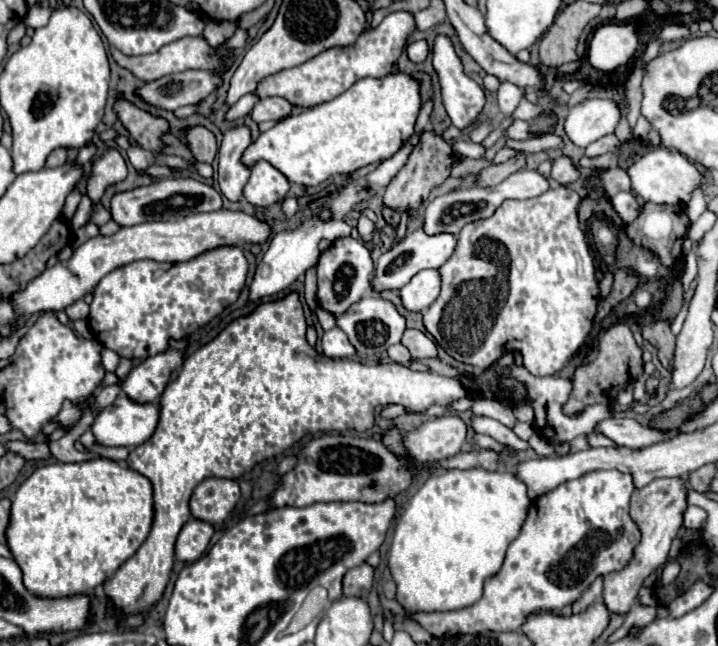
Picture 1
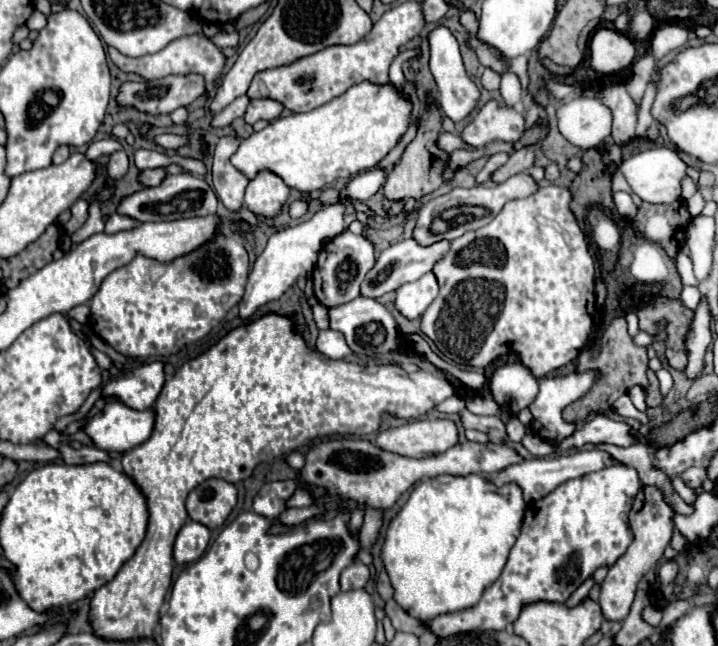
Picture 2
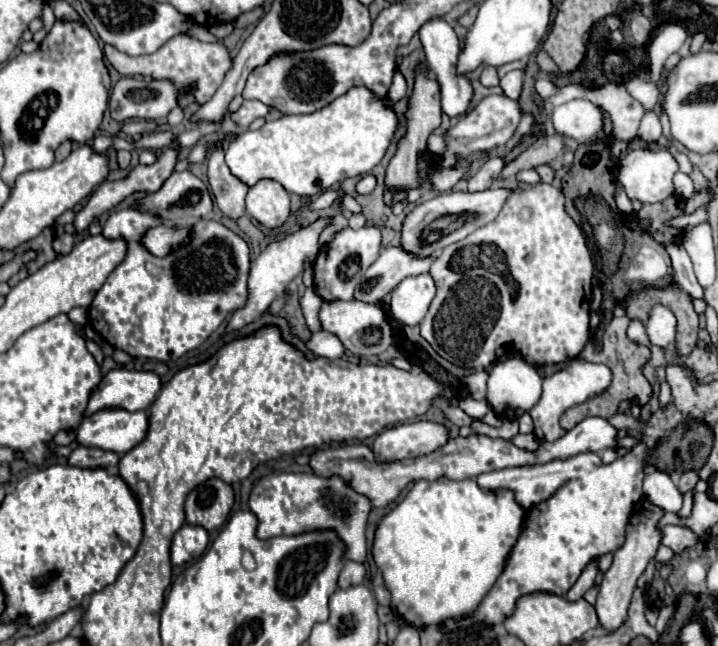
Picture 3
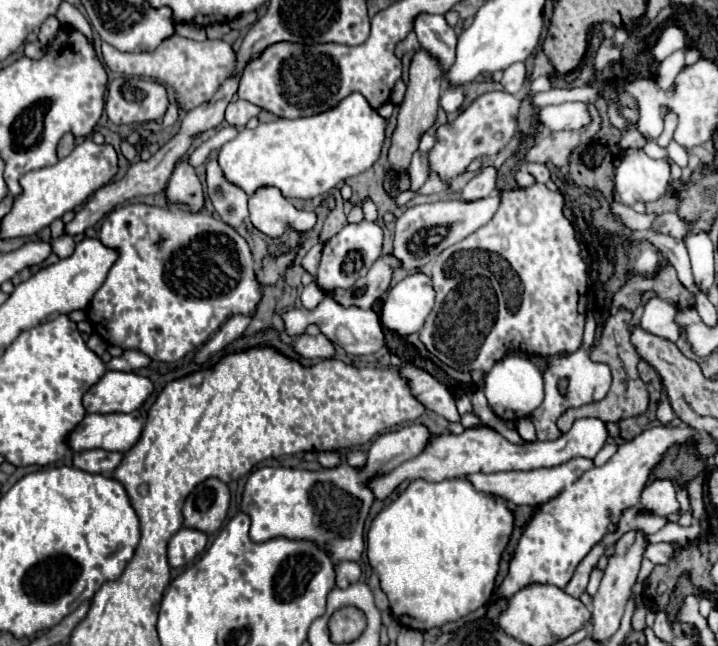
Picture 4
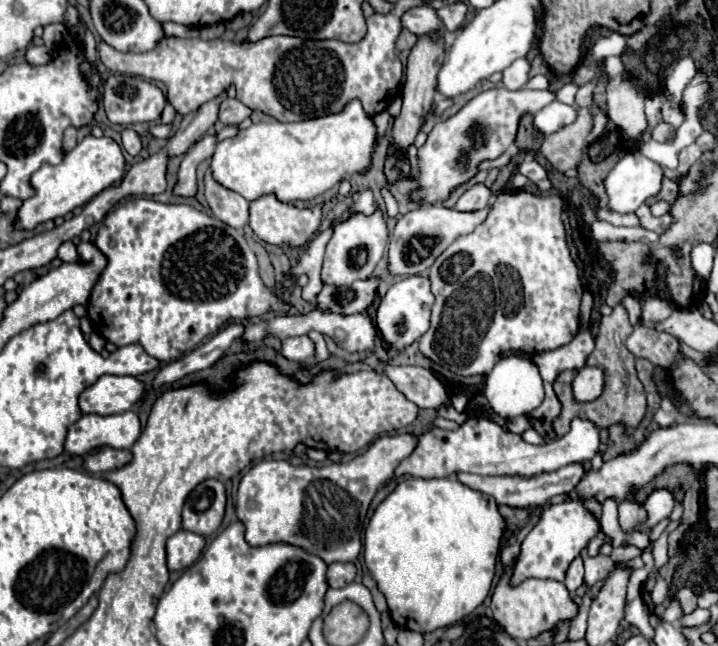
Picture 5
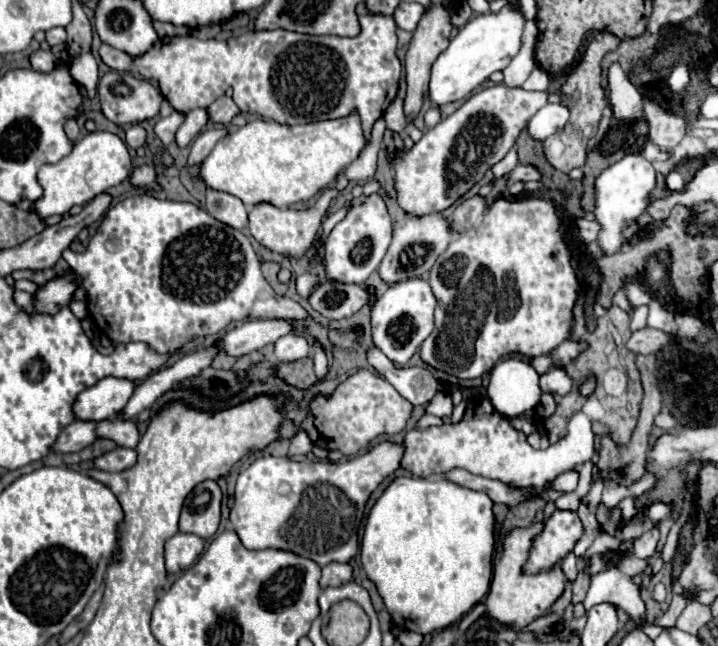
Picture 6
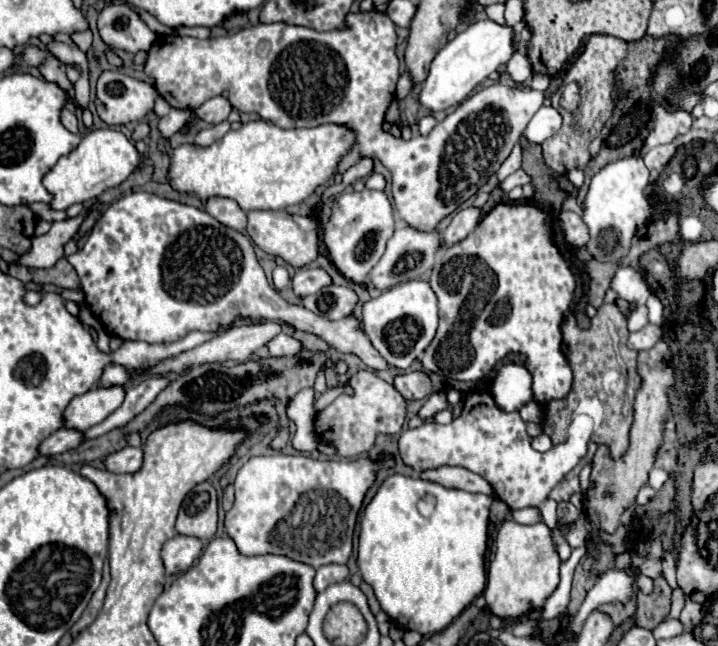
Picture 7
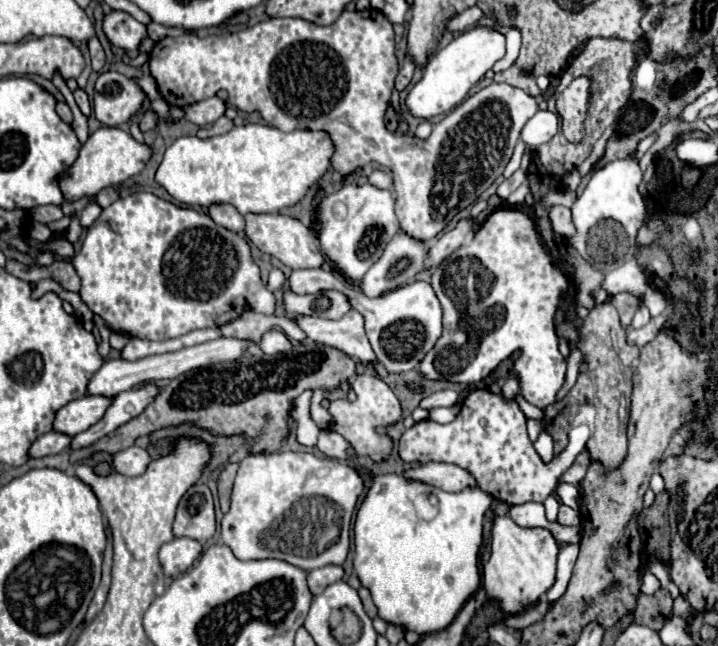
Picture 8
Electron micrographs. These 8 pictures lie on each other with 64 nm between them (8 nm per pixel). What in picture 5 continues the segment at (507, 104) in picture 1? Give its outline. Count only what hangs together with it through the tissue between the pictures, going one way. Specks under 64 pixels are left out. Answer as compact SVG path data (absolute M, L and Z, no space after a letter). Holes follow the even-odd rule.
M528 58L514 60L514 62L504 70L502 84L504 84L508 90L520 90L520 88L524 88L526 82L528 82L528 72L530 72L530 60L528 60Z

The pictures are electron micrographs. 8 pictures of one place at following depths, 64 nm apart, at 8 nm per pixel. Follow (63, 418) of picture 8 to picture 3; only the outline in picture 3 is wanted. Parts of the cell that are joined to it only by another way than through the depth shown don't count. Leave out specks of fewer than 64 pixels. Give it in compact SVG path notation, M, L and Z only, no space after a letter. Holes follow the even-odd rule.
M126 368L110 370L92 390L86 414L104 408L124 408L128 412L146 410L160 390L160 378L154 372L136 372Z

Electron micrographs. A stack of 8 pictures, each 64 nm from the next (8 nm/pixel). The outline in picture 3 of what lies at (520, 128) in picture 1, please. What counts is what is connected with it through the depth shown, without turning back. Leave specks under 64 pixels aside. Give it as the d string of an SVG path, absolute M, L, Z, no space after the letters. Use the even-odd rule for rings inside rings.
M504 94L486 96L478 106L474 106L470 112L460 116L458 122L444 132L446 150L444 150L438 166L440 168L454 168L460 158L470 158L480 152L492 152L492 150L504 146L512 138L512 134L520 122L520 116L522 114L520 114L520 106L516 100L512 100Z

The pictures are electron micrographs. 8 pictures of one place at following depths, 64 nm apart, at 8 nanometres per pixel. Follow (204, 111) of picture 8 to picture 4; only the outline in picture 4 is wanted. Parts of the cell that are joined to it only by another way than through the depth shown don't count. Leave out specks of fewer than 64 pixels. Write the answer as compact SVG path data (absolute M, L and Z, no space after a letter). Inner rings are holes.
M236 100L236 102L230 102L230 104L228 104L224 118L226 118L228 124L232 124L232 126L236 126L236 128L244 128L250 118L258 116L258 112L260 112L258 106L250 104L250 102L246 102L246 100Z

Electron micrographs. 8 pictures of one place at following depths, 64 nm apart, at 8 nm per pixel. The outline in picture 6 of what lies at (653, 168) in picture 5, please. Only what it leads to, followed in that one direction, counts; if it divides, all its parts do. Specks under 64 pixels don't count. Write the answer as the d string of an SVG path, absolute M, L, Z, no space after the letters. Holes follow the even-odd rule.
M642 154L624 156L616 164L608 166L596 178L596 182L594 182L594 190L596 190L594 216L596 216L596 222L600 224L596 242L606 256L616 254L622 248L622 244L624 244L622 230L630 224L638 224L638 218L644 214L644 208L646 208L646 196L652 192L654 184L656 184L656 172Z

